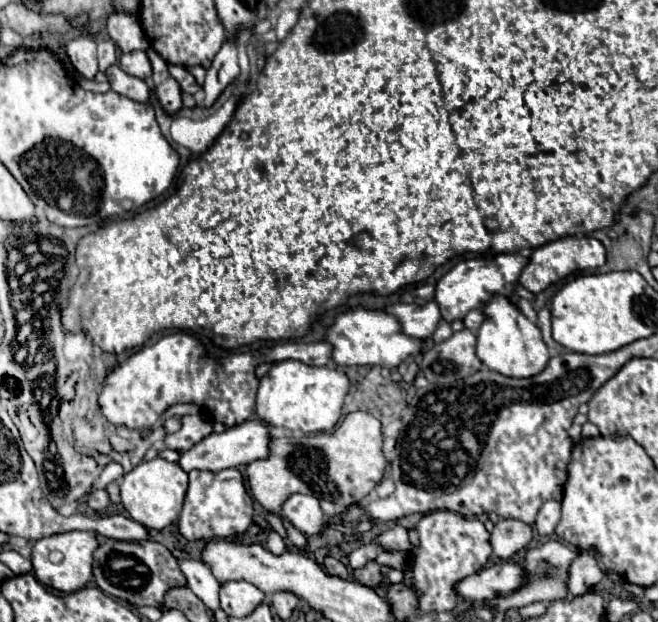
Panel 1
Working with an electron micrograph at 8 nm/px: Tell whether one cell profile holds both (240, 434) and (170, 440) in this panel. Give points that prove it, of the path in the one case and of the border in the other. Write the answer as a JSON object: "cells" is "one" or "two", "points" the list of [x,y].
{"cells":"two","points":[[181,452],[188,451],[193,445],[197,445],[197,443],[203,441],[205,437],[208,437],[213,432]]}

